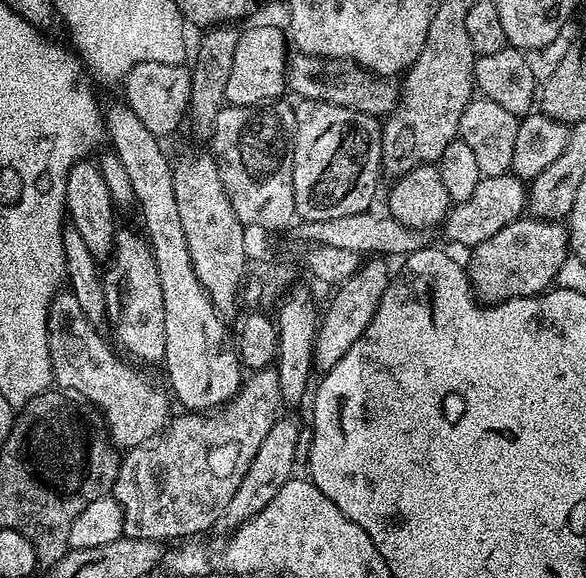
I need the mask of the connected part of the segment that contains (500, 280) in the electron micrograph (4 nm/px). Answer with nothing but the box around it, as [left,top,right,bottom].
[466,215,570,303]

